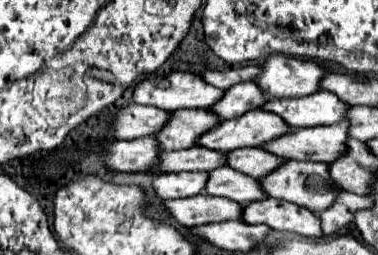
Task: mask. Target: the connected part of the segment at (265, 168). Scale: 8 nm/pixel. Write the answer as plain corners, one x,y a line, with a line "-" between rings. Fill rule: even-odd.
252,147
252,149
238,149
238,151
230,151
228,153
228,165
252,175
256,179
262,179
266,175
270,175
272,171
276,171
278,167
282,167
288,159
280,157
280,155
272,155
270,151
262,149
262,147

